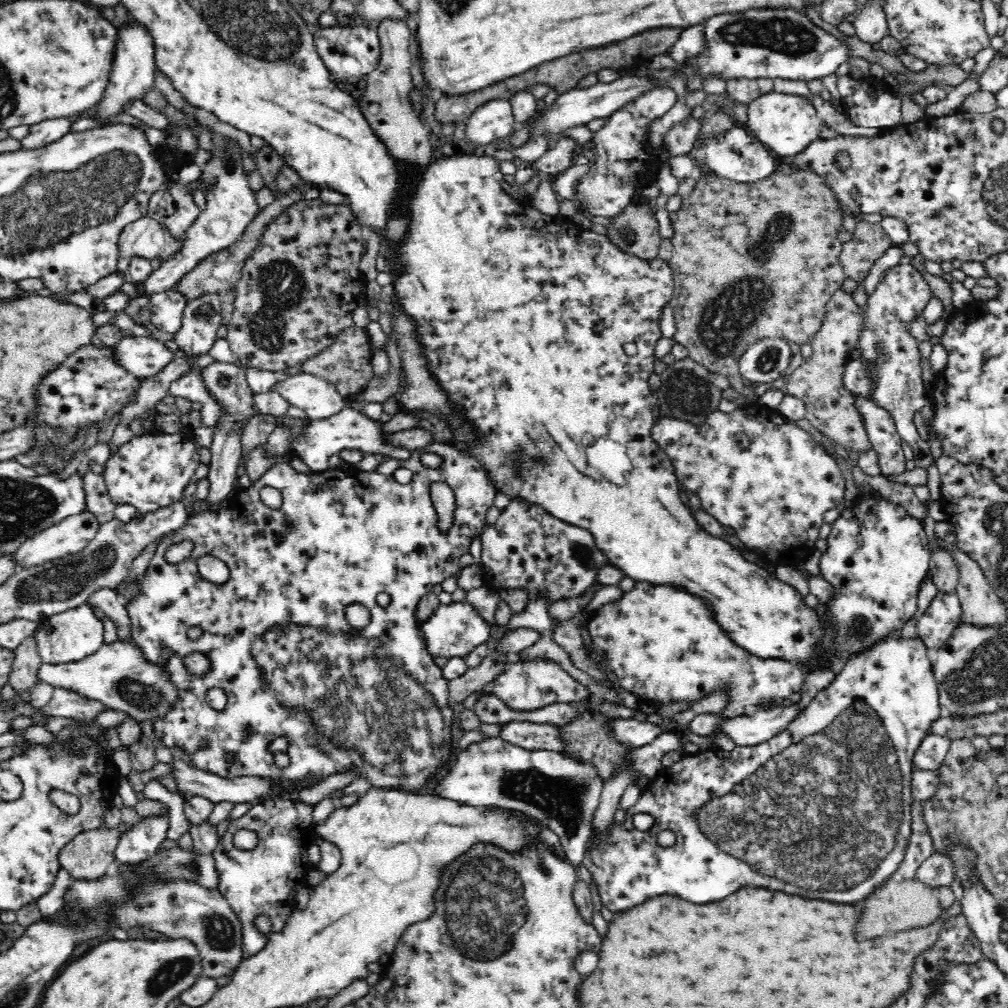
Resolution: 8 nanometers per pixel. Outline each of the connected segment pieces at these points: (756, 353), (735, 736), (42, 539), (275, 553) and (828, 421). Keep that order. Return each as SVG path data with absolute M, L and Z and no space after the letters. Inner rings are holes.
M766 338L753 342L740 356L739 369L750 385L772 383L785 375L790 366L790 344L780 338Z
M796 703L770 710L757 709L748 714L727 718L710 738L713 739L716 734L722 732L732 738L736 745L754 746L784 732L800 714L802 708Z
M86 506L86 509L82 509L79 513L72 513L70 516L64 517L60 522L45 528L42 532L29 536L28 540L18 548L18 551L14 552L13 556L18 560L22 569L40 566L40 564L44 564L48 560L54 560L54 558L64 558L68 554L84 550L88 542L96 536L100 525L98 515L90 511Z
M435 443L424 449L412 451L409 460L386 459L378 468L369 472L356 470L354 467L343 467L340 469L326 468L323 471L307 474L298 472L298 470L285 463L278 464L274 468L270 468L260 479L251 482L251 486L248 486L248 488L235 490L226 499L228 501L226 507L222 507L217 511L210 511L210 508L207 508L198 512L196 516L188 517L182 527L173 530L170 532L170 536L164 536L156 544L154 556L152 556L148 568L146 568L142 576L137 578L137 591L125 602L131 638L142 645L142 649L144 649L144 653L146 653L146 657L150 661L160 661L162 652L169 650L169 655L165 658L164 663L168 667L170 675L172 675L172 681L176 683L176 687L180 689L181 693L181 702L178 707L174 708L166 718L160 718L160 720L154 722L154 731L156 731L158 738L162 739L165 746L171 750L176 747L183 750L186 754L185 759L192 766L223 777L252 775L276 777L276 779L297 779L298 777L316 775L318 779L322 777L322 780L324 780L328 775L354 767L356 773L358 773L358 778L366 778L374 787L388 790L400 789L401 791L412 793L426 786L428 781L430 782L433 772L444 764L450 754L448 747L451 743L451 733L448 728L453 722L454 711L448 705L448 680L443 677L441 668L434 663L433 656L427 653L423 640L421 640L420 622L415 618L416 607L423 596L433 592L436 584L442 584L446 578L452 578L452 576L456 576L460 572L460 569L462 569L460 558L469 552L472 540L482 534L486 526L486 513L493 506L496 494L497 488L492 482L492 475L486 471L482 460L479 460L477 456L473 456L470 452L456 448L454 445ZM428 453L440 456L442 464L438 468L426 468L422 464L422 454ZM398 468L412 470L412 480L408 484L400 484L395 480L393 473ZM439 483L450 487L456 500L451 525L445 531L438 523L438 513L436 513L431 496L433 485ZM264 486L270 486L280 491L282 504L279 507L272 508L262 502L259 491ZM288 519L294 523L294 528L287 528ZM184 539L192 539L196 542L196 551L192 559L181 564L169 564L166 562L164 552L166 552L167 546L176 544ZM202 556L214 556L214 558L224 561L229 569L230 576L228 580L222 584L216 584L204 579L198 571L198 558L202 558ZM382 592L390 596L390 603L387 606L378 604L378 594L382 594ZM352 603L362 603L370 609L370 626L368 628L355 630L343 618L343 608ZM192 628L200 630L198 638L190 638L188 632ZM196 651L208 653L210 659L212 659L212 672L206 674L206 676L200 676L200 678L191 675L182 662L184 656ZM212 686L222 688L228 694L228 710L224 714L212 710L210 702L206 700L206 690L212 688ZM277 737L285 737L288 740L287 753L290 756L290 763L284 768L276 765L274 756L268 750L270 742ZM228 752L235 754L233 762L228 761Z
M838 289L834 296L827 302L827 311L822 324L822 329L812 340L812 355L802 365L793 371L787 380L787 394L804 401L806 405L806 419L825 437L830 438L840 444L844 450L853 454L869 452L872 449L870 439L866 433L862 415L858 414L856 407L853 405L854 394L848 392L842 384L841 374L844 365L847 363L848 352L857 346L857 334L861 328L861 314L858 304L854 302L854 298L846 292L846 290Z

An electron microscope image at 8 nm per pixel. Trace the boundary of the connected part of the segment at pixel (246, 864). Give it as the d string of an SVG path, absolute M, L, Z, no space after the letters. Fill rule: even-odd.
M290 792L264 796L264 804L258 804L242 818L232 820L218 846L212 851L216 857L216 870L220 875L218 890L228 900L243 925L243 960L252 958L266 948L269 939L256 928L255 919L265 914L270 918L272 931L282 932L296 912L296 894L310 885L306 876L314 867L308 856L308 848L318 838L312 819L314 806L292 802L287 798L288 793ZM238 830L254 832L258 838L256 848L246 850L236 847L234 836L238 834Z

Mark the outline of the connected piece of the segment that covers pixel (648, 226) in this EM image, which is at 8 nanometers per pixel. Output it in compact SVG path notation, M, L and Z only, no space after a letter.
M646 196L636 197L620 214L608 217L608 240L622 252L642 259L658 257L662 236L653 204Z

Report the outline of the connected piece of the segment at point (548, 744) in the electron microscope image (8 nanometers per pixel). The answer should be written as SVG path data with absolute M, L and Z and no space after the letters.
M510 721L500 726L499 740L523 748L524 750L552 750L561 752L559 730L550 723L532 721Z

